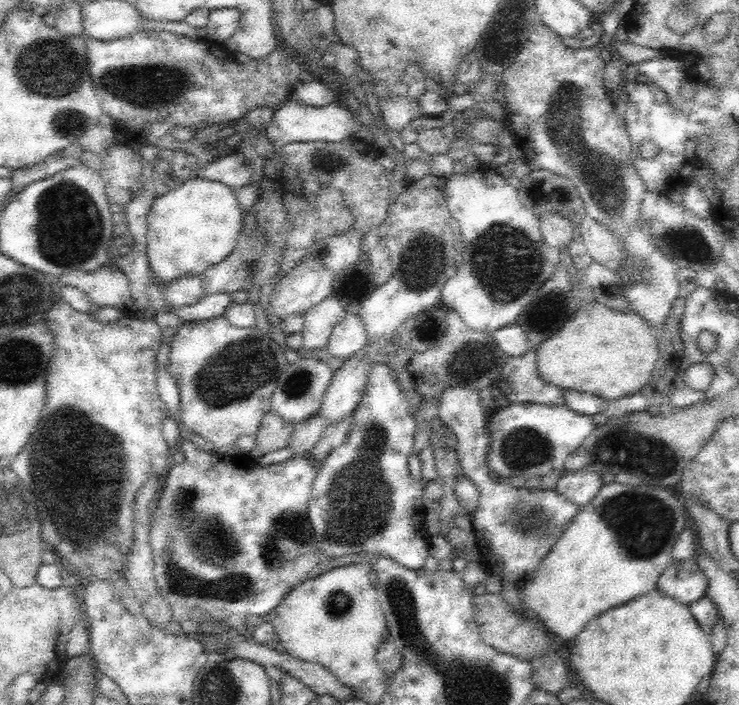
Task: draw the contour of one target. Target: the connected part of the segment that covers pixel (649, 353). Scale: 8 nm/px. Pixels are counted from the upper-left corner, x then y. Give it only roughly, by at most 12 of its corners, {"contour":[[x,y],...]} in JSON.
{"contour":[[596,300],[536,346],[538,375],[603,399],[650,385],[657,334]]}

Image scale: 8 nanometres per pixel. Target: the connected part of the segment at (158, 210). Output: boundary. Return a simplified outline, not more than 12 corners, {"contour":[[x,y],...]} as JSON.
{"contour":[[198,177],[157,196],[146,253],[158,283],[226,260],[242,212]]}

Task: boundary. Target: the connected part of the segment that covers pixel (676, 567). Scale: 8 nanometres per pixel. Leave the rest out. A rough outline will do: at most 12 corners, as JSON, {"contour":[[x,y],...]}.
{"contour":[[695,559],[671,560],[656,589],[690,605],[709,582]]}

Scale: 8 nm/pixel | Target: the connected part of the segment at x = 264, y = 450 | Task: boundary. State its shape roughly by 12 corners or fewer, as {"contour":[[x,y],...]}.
{"contour":[[268,411],[248,454],[258,459],[286,448],[294,423]]}

